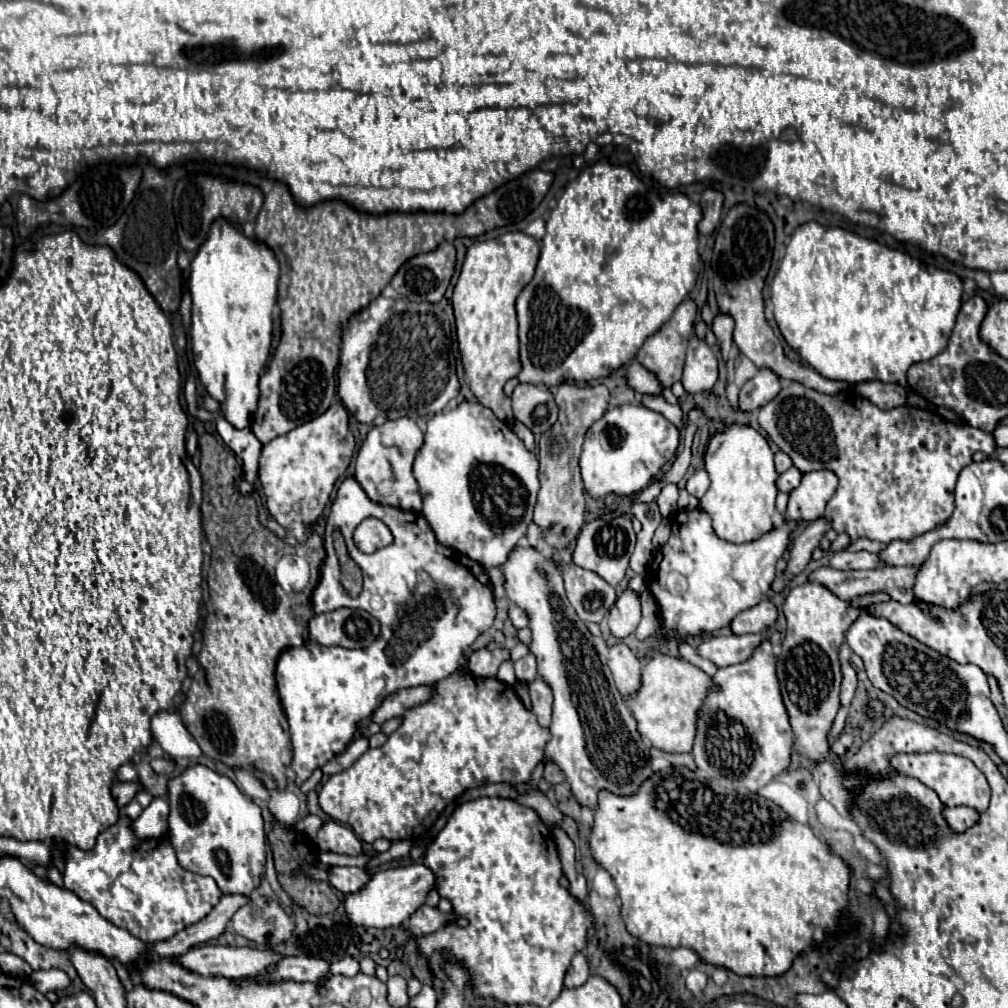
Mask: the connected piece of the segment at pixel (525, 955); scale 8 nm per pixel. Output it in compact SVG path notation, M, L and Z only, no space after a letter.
M477 797L461 803L443 831L427 847L423 863L437 871L439 895L447 897L453 903L453 911L467 917L469 925L445 925L441 931L425 935L419 949L425 957L435 949L447 949L471 971L475 995L495 997L509 1005L535 1003L545 1007L563 991L563 977L567 989L581 987L589 979L587 957L579 951L587 945L587 929L593 925L593 919L583 903L567 889L561 889L559 879L563 873L553 833L531 807L503 797Z

